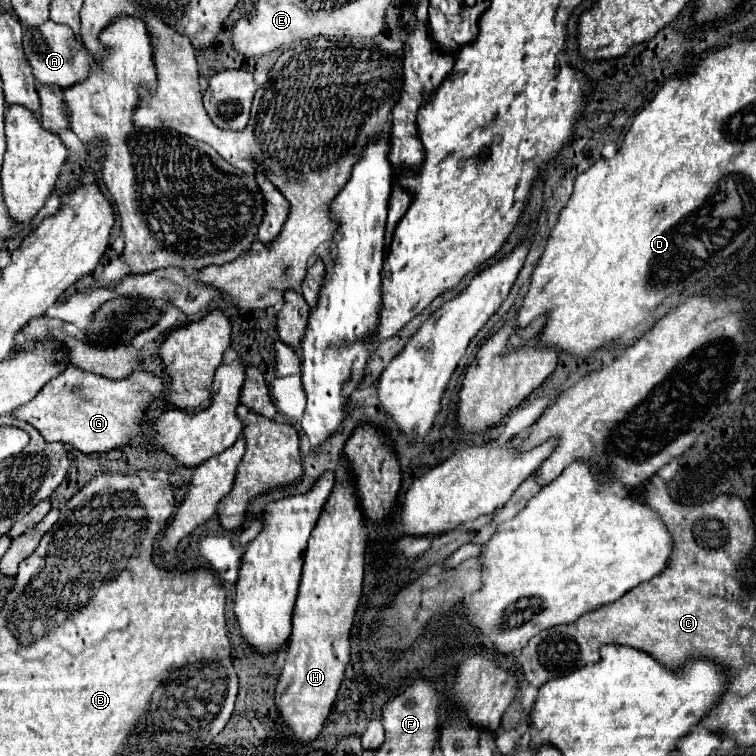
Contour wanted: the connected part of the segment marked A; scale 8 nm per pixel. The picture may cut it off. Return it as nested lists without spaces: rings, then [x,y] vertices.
[[[47,21],[37,29],[27,29],[27,35],[31,35],[31,37],[23,37],[23,49],[25,49],[27,61],[29,61],[37,81],[59,85],[59,87],[67,89],[71,85],[77,85],[79,81],[83,81],[89,75],[89,71],[91,71],[89,51],[85,49],[83,43],[77,41],[75,33],[71,29],[67,29],[67,25]]]

